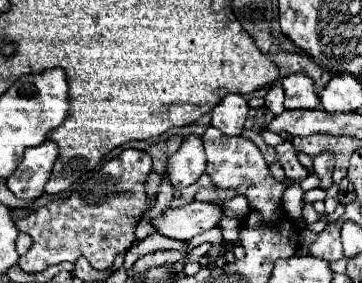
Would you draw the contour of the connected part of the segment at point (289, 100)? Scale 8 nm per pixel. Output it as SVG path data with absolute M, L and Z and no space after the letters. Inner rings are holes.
M292 73L282 79L284 85L284 107L286 109L318 109L318 95L314 91L314 81L304 73Z

